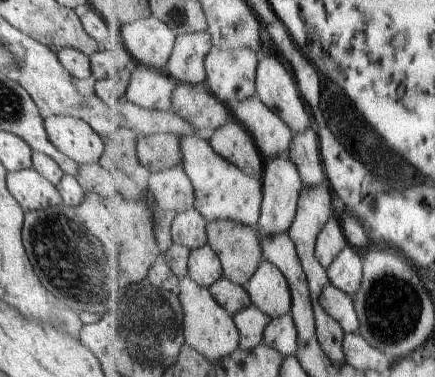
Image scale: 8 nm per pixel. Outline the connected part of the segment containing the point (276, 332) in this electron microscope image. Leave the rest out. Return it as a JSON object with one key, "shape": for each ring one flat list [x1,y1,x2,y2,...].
{"shape":[[292,312,270,323,265,332,265,342,282,351,287,357,299,353,300,331]]}

